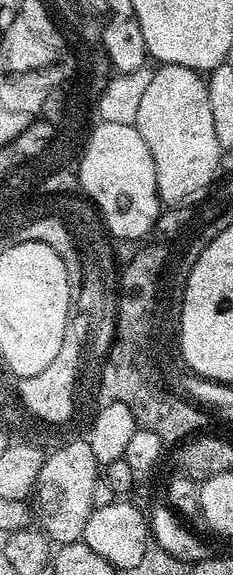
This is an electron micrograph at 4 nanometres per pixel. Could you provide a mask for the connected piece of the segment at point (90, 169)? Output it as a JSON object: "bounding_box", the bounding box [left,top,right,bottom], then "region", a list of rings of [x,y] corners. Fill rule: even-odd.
{"bounding_box":[84,124,163,241],"region":[[[108,124],[105,129],[96,130],[84,161],[84,185],[89,187],[90,193],[97,195],[93,207],[98,212],[101,210],[110,233],[118,235],[117,239],[121,241],[150,234],[163,211],[163,204],[157,196],[155,161],[149,159],[147,145],[141,142],[141,136],[135,133],[134,128]]]}

